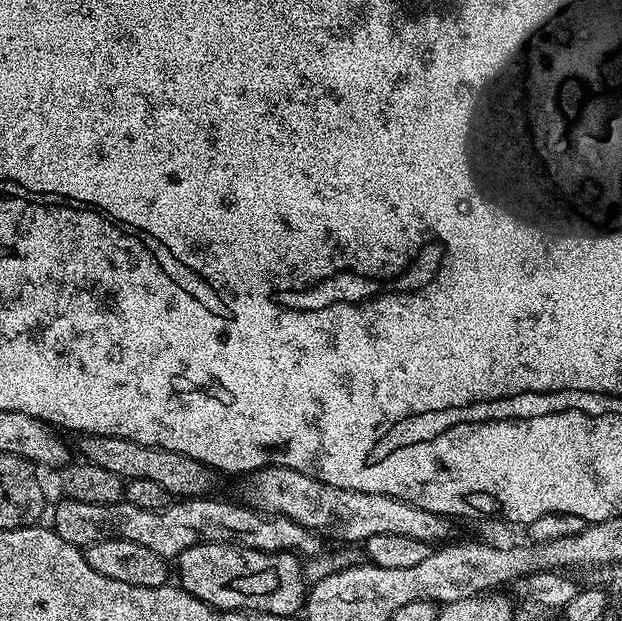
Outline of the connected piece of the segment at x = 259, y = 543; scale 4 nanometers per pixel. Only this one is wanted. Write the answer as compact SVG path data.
M205 496L176 500L167 509L150 511L136 507L127 500L103 506L82 504L73 498L64 498L52 514L51 525L56 534L62 536L62 540L81 548L121 538L134 544L142 544L142 548L150 548L150 552L165 560L175 559L195 542L235 542L267 554L287 552L297 556L316 556L321 553L321 539L316 531L308 530L289 518L269 516L247 504L237 502L219 502L216 496Z

